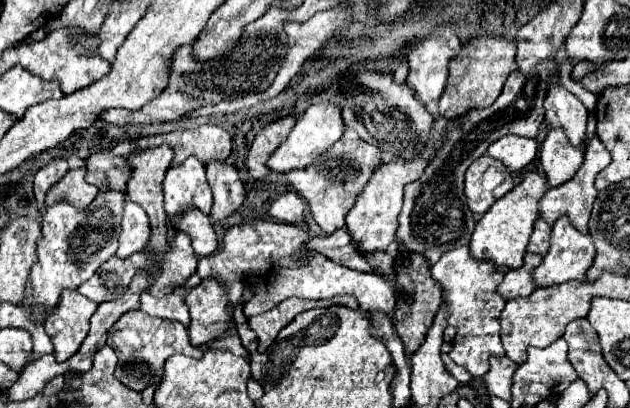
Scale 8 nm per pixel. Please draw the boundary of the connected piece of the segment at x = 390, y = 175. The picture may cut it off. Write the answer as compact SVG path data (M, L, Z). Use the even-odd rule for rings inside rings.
M457 119L435 123L435 127L431 131L431 139L425 145L425 151L419 153L415 159L395 157L395 161L381 163L373 169L373 175L369 177L363 191L357 195L351 211L347 213L347 229L353 235L353 239L357 241L359 251L377 251L377 249L387 251L387 247L395 241L397 217L401 213L401 201L403 201L403 187L407 183L415 181L421 175L421 171L425 171L425 167L429 165L429 161L435 157L437 149L441 147L441 141L447 135L447 125L449 123L457 123Z

